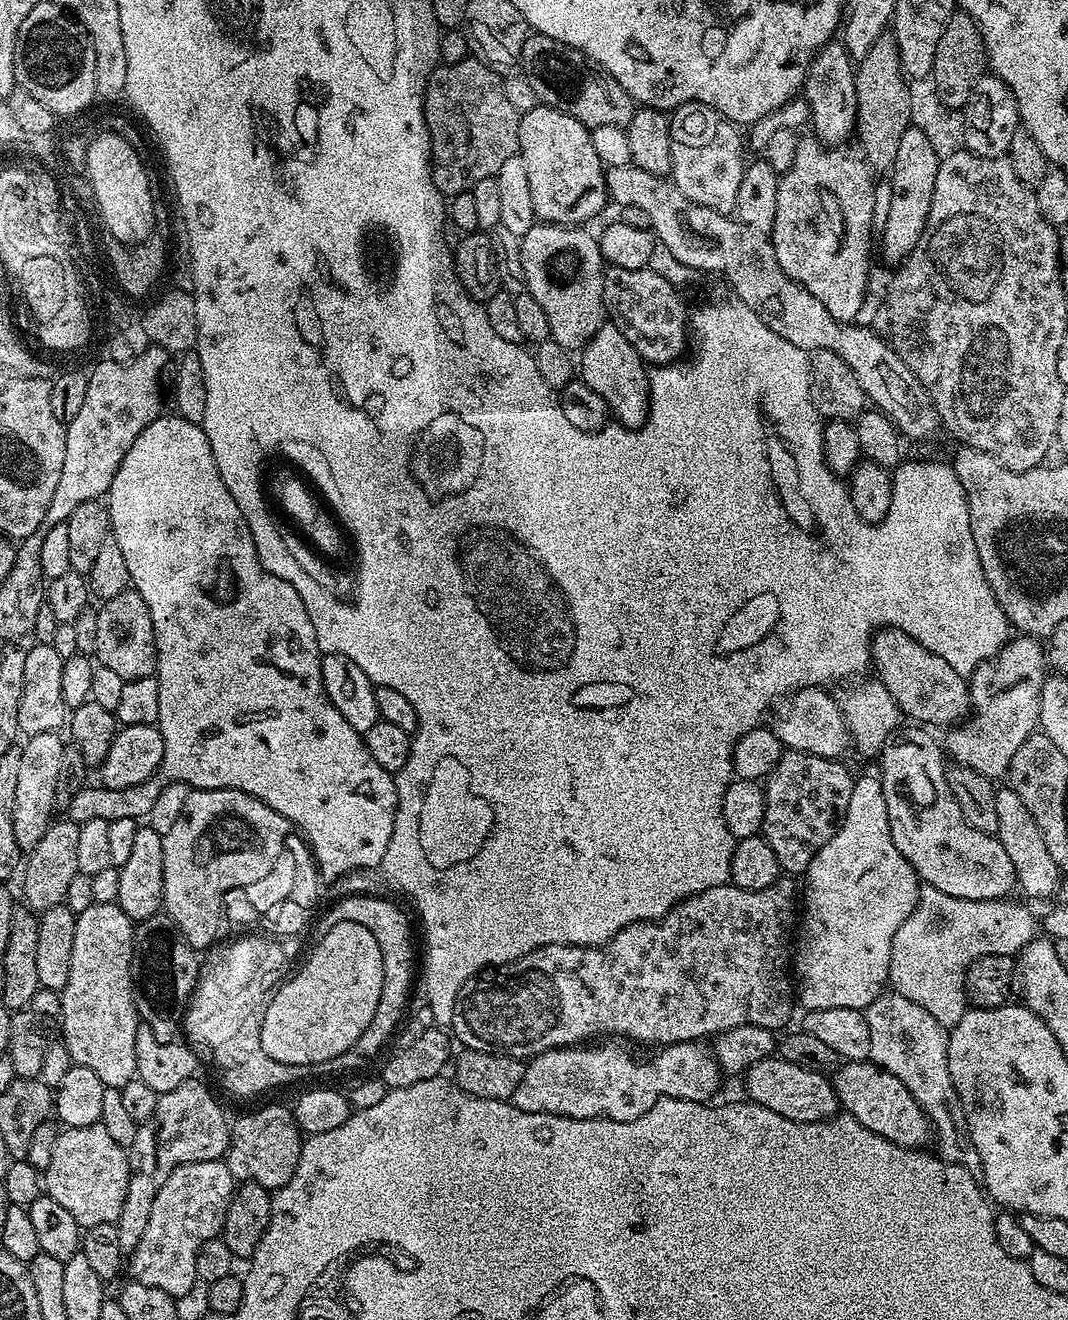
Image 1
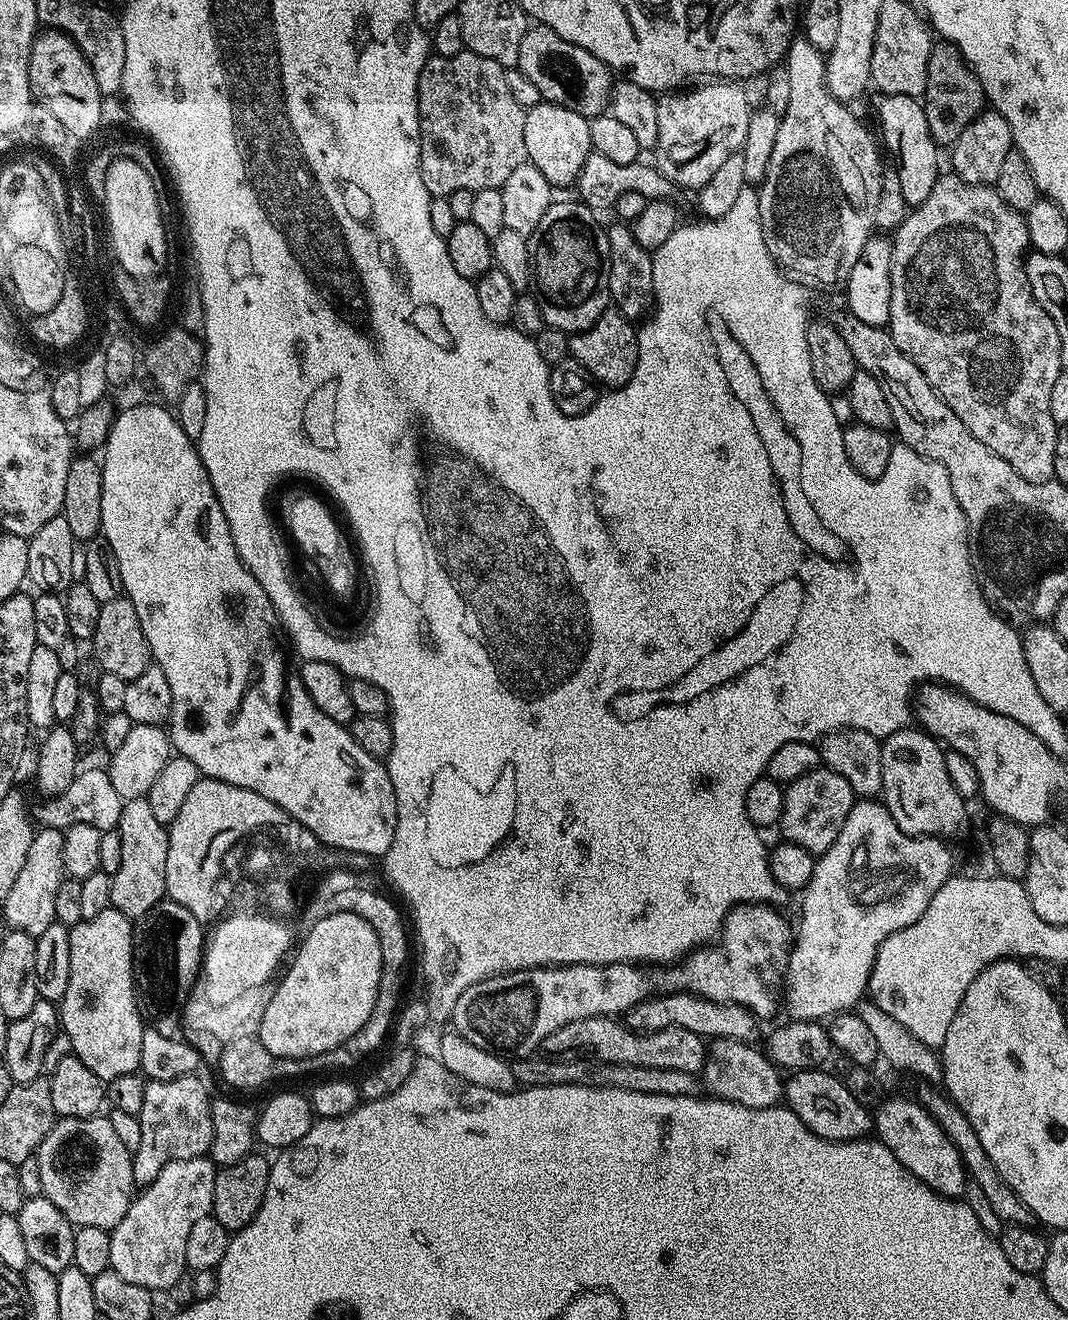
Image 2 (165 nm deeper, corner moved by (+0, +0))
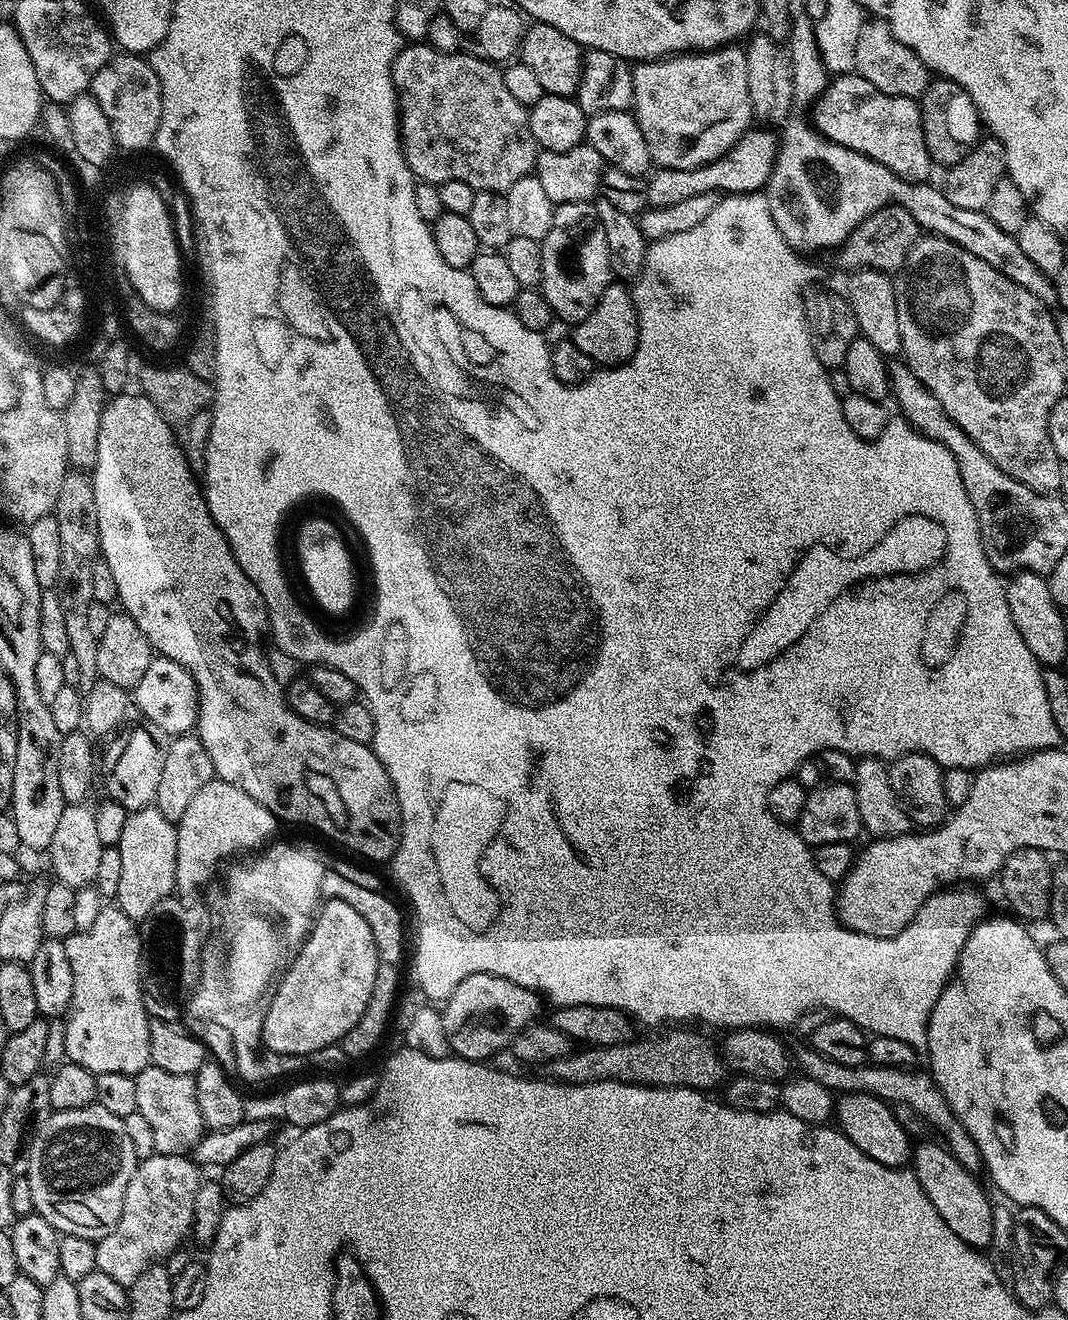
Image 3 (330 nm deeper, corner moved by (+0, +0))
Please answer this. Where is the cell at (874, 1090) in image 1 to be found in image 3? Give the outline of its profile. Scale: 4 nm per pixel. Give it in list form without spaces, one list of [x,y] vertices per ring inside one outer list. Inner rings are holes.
[[[924,1138],[915,1145],[911,1153],[910,1160],[914,1165],[914,1171],[926,1198],[930,1198],[930,1203],[934,1205],[934,1210],[942,1217],[942,1222],[962,1238],[971,1248],[984,1250],[988,1248],[990,1242],[990,1222],[992,1221],[993,1201],[988,1201],[988,1196],[984,1193],[982,1185],[976,1181],[977,1177],[971,1172],[967,1172],[954,1158],[954,1154],[949,1148],[945,1148],[943,1143],[935,1139]]]

